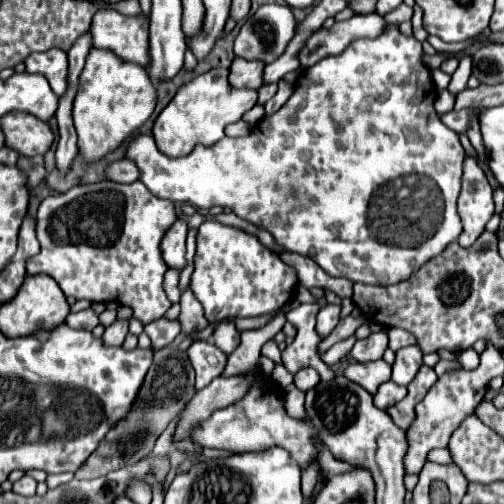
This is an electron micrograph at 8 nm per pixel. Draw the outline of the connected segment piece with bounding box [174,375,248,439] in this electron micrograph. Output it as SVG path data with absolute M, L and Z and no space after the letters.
M216 377L208 387L198 391L186 405L174 439L186 439L188 431L196 427L202 419L210 417L216 409L232 405L232 401L240 401L244 393L248 393L248 377Z

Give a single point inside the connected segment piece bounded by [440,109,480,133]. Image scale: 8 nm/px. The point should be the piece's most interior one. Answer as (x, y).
(458, 120)

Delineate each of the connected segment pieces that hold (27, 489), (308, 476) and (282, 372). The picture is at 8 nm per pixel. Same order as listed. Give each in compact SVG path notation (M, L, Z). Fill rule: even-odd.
M24 475L20 481L14 483L14 491L20 495L34 495L36 493L36 479L32 479L30 475Z
M310 465L310 467L304 469L304 473L302 473L302 493L304 493L306 499L312 495L312 487L314 487L316 481L318 481L318 471L320 471L320 469L316 469L316 465Z
M276 364L271 378L277 386L280 385L279 387L285 388L287 385L293 383L294 375L288 373L282 364Z

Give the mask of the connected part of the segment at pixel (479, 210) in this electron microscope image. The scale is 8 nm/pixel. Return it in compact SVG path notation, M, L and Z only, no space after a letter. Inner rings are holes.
M466 157L464 175L462 175L462 191L458 197L458 213L464 223L464 231L458 237L462 247L470 247L478 235L484 231L488 219L494 215L494 199L492 187L478 167L474 157Z

